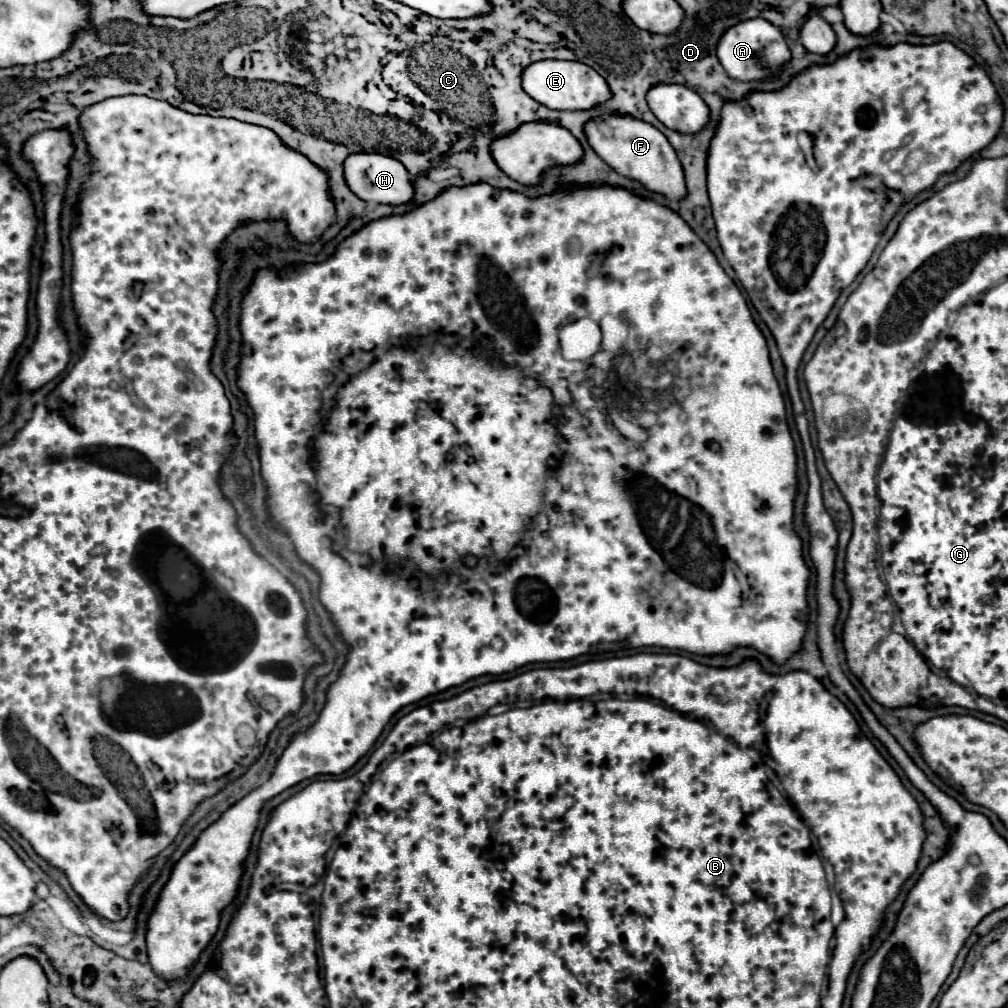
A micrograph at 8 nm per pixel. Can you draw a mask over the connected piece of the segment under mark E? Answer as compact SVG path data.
M541 59L525 67L521 73L521 87L535 101L543 103L549 109L559 109L559 111L589 109L611 95L603 77L597 71L593 71L589 65L579 61L559 61L559 59Z

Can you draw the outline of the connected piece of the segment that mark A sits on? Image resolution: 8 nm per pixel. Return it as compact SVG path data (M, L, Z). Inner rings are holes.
M755 17L729 27L721 35L717 43L717 57L723 69L727 69L731 77L739 81L761 81L761 79L773 77L781 69L781 65L791 59L791 51L779 27L765 21L763 17Z

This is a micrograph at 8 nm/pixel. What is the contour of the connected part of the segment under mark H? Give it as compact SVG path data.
M349 153L347 159L343 161L343 175L345 175L347 187L363 201L401 205L401 203L409 203L413 199L413 187L411 187L409 173L391 155L383 155L383 153Z

